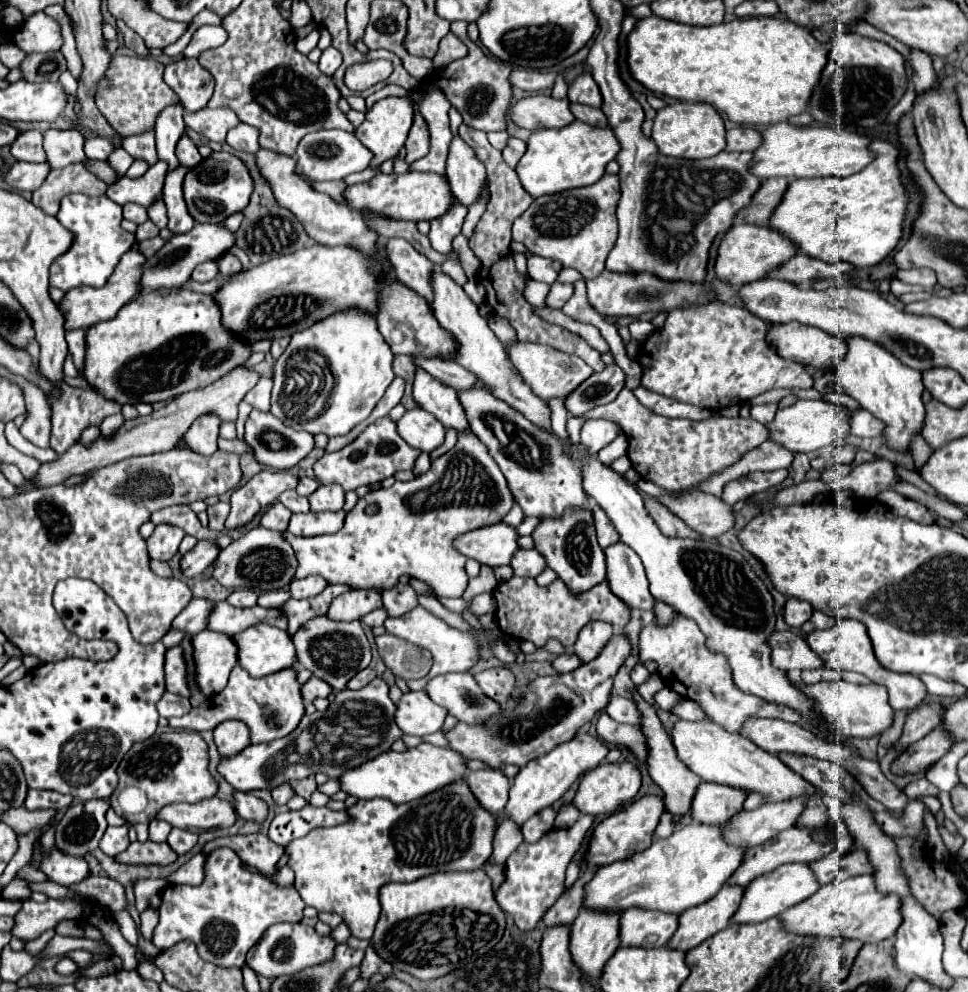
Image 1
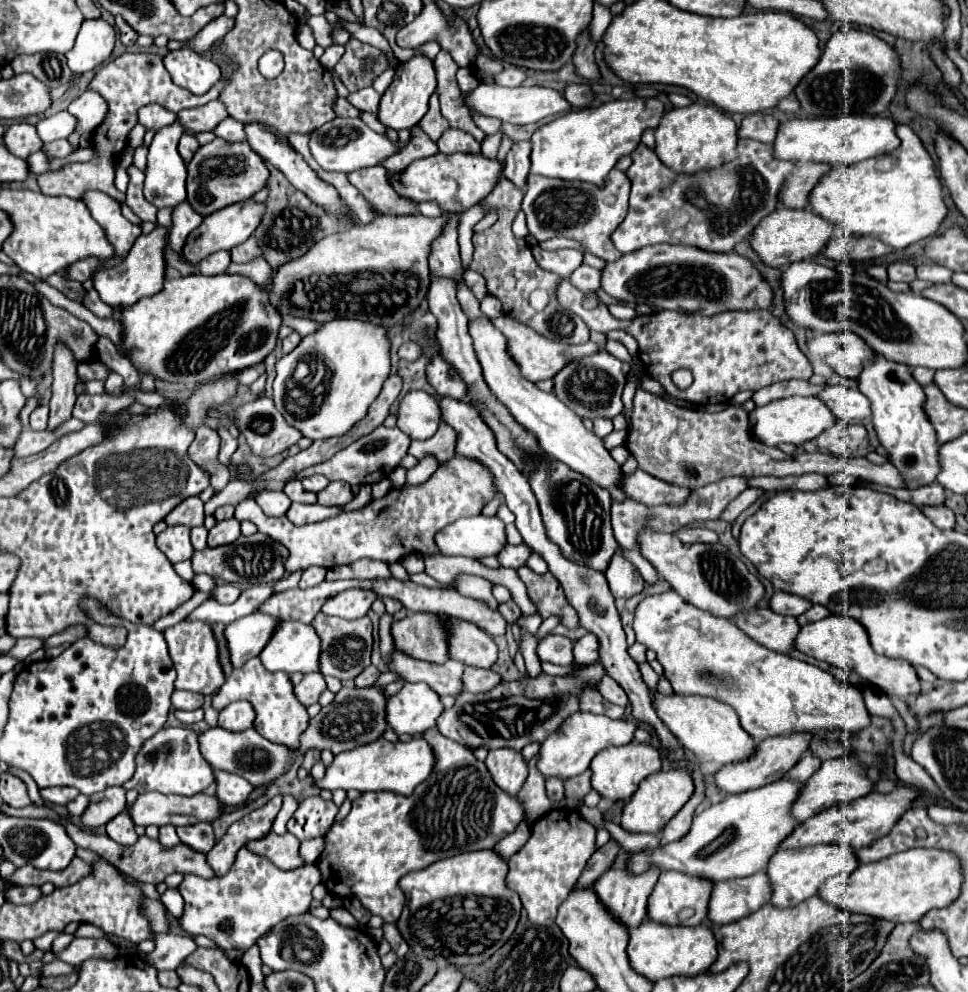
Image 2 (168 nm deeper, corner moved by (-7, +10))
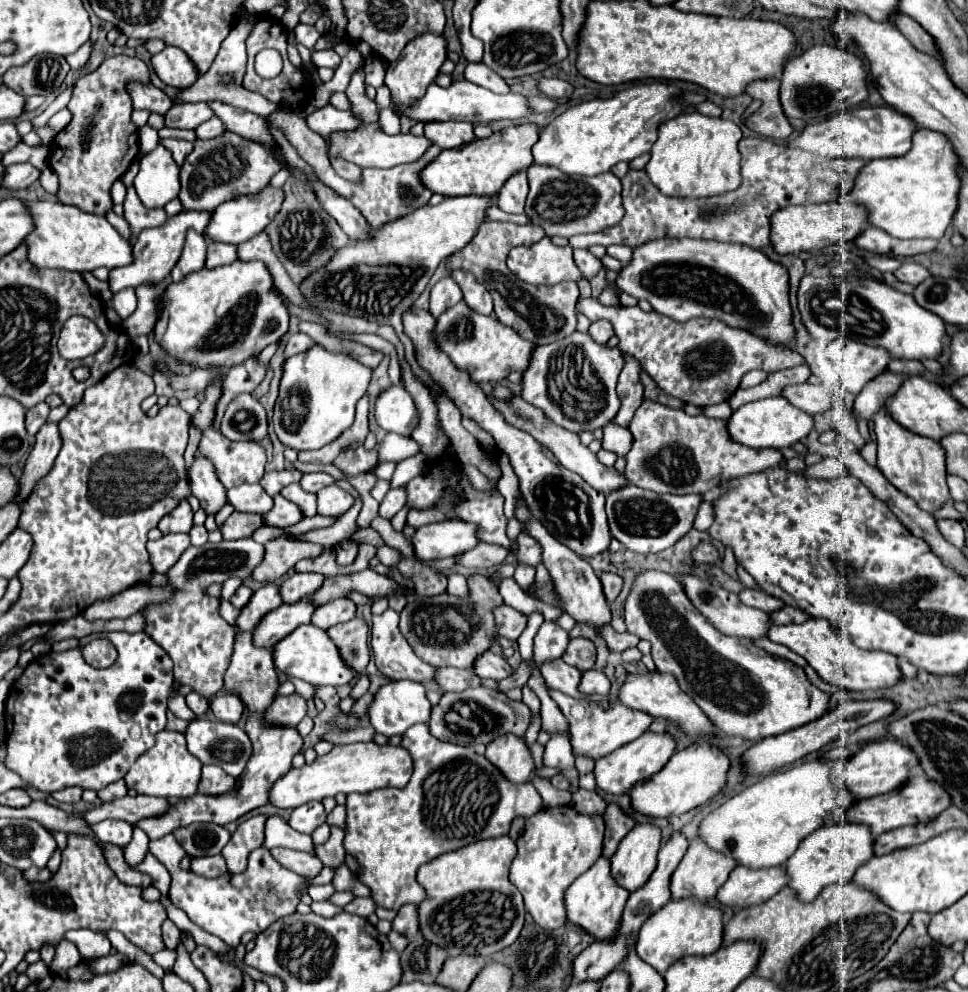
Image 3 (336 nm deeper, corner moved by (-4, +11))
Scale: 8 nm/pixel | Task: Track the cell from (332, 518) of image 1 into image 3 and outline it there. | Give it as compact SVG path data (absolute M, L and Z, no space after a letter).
M281 494L273 496L273 508L263 514L265 526L289 526L301 520L301 510L295 504L289 504Z

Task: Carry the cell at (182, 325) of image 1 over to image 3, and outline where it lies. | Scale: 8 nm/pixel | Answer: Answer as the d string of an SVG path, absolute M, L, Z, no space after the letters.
M235 260L233 264L219 266L213 270L203 268L199 272L193 272L185 276L185 280L179 284L171 282L163 296L163 310L155 326L155 338L157 342L161 342L167 354L195 368L207 366L231 368L233 364L241 364L241 360L257 356L265 346L277 342L287 332L287 328L289 328L289 312L273 284L267 266L257 260L251 262Z

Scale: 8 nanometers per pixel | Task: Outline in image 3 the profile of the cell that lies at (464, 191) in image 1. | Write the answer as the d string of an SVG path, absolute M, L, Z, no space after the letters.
M429 122L425 124L425 136L429 136L441 150L457 148L475 138L469 122Z

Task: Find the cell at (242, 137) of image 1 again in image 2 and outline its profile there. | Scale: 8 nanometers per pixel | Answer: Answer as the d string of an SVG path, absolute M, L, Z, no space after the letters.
M228 117L228 119L224 119L224 121L216 127L214 133L216 133L218 137L226 139L226 141L246 141L248 137L246 137L244 127L246 127L244 123L240 123L240 121Z

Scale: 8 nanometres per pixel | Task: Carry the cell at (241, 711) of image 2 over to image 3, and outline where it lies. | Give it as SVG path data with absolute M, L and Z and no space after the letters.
M219 694L211 700L211 710L217 720L237 724L243 714L243 704L235 694Z

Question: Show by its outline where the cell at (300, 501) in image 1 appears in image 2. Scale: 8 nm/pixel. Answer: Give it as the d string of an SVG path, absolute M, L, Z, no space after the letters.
M298 479L288 481L286 487L284 487L284 493L296 503L316 503L316 493L306 491Z

